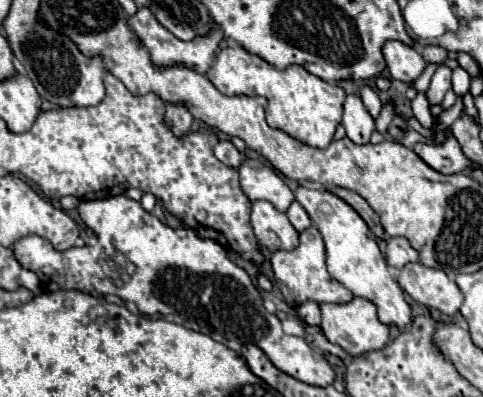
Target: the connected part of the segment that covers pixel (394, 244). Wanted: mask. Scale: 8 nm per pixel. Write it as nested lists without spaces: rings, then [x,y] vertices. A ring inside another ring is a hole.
[[[387,238],[387,252],[385,260],[393,268],[403,268],[409,262],[417,262],[419,254],[411,248],[411,244],[405,238]]]

